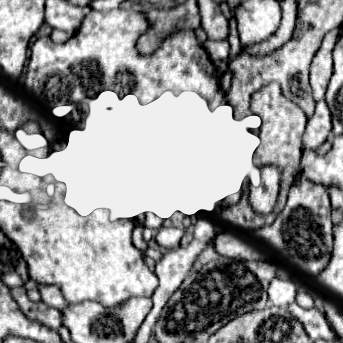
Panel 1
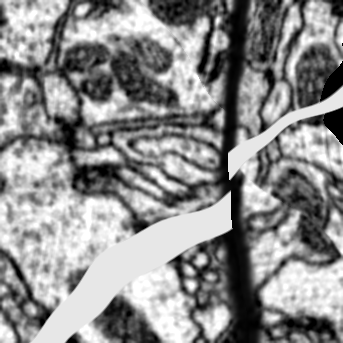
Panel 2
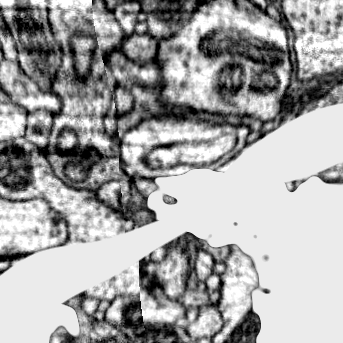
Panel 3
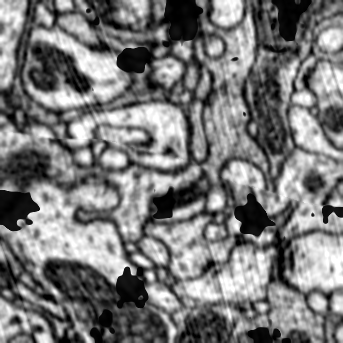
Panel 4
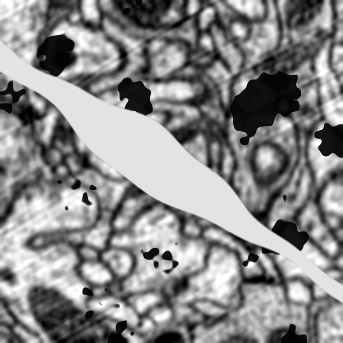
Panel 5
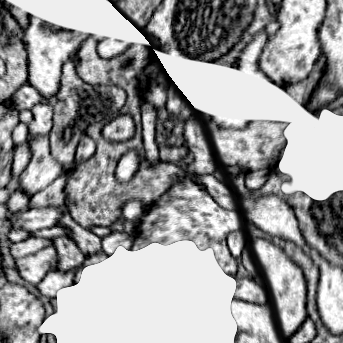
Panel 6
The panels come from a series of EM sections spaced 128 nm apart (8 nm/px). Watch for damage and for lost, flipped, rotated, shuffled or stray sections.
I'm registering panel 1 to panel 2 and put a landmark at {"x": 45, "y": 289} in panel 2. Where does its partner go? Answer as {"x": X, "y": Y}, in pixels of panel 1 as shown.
{"x": 42, "y": 270}

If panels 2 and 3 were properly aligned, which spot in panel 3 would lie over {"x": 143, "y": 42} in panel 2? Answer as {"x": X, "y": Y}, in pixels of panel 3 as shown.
{"x": 220, "y": 31}

